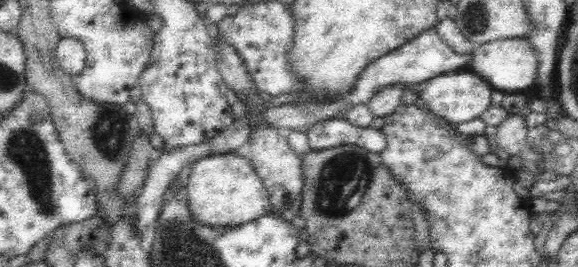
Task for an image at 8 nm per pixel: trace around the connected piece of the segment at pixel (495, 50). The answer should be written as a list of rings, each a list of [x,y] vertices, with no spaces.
[[[504,38],[483,44],[473,44],[473,60],[469,70],[485,79],[493,90],[506,93],[517,93],[534,84],[538,72],[538,56],[526,38]]]

